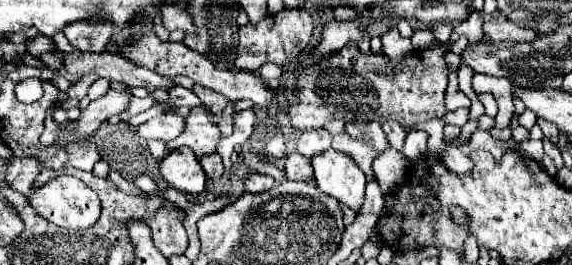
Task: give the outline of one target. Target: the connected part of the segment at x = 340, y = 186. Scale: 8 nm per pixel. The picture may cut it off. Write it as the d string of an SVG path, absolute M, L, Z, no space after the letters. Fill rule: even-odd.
M329 149L313 159L315 181L331 197L342 197L342 203L359 213L365 199L365 175L347 155Z

